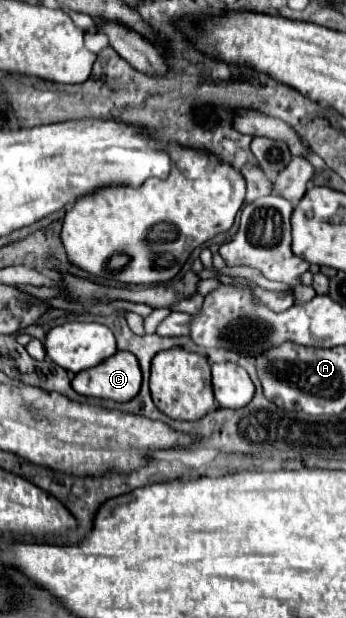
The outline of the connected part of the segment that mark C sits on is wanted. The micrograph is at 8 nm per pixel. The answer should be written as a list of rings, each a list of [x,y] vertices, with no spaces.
[[[117,352],[101,366],[83,370],[73,376],[73,390],[83,396],[129,402],[141,386],[139,362],[129,352]]]

